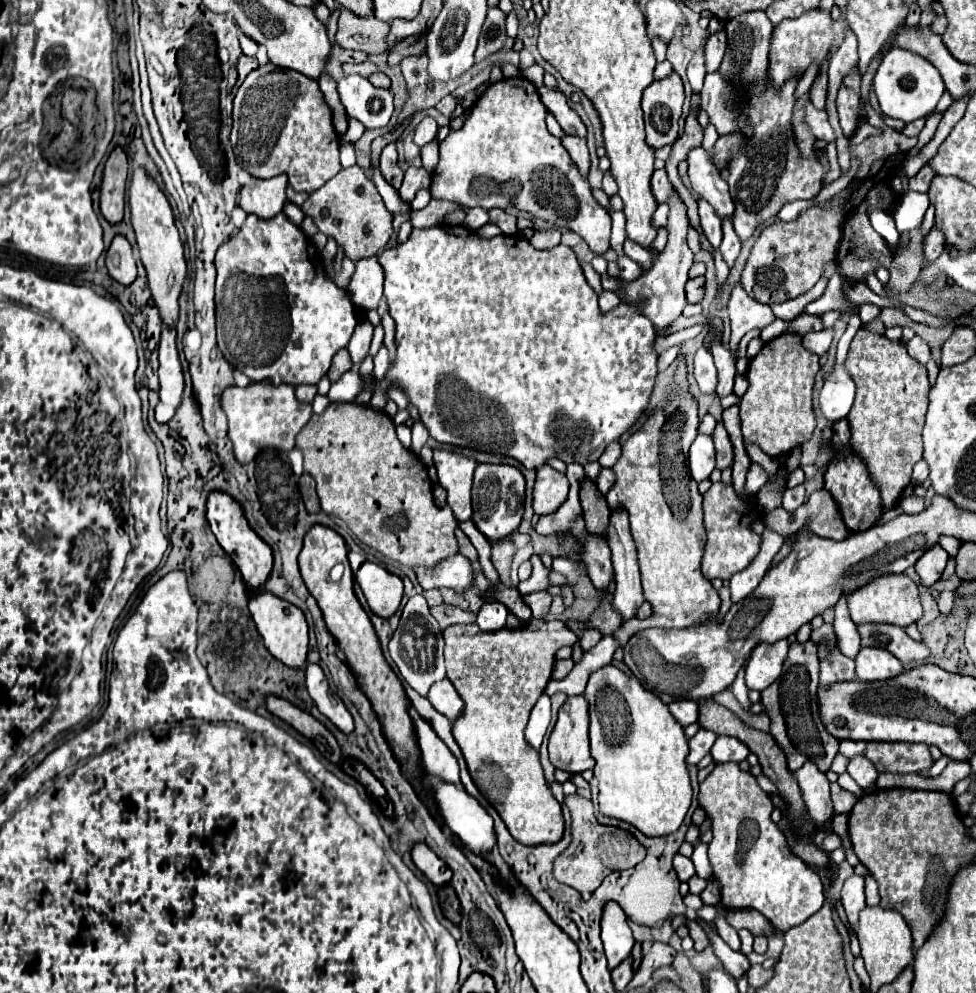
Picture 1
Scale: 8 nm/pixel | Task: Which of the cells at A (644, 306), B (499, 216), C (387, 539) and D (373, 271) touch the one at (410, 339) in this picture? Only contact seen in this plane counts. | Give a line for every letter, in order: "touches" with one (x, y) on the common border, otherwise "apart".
A: touches (640, 313)
B: touches (510, 234)
C: touches (342, 402)
D: touches (383, 272)

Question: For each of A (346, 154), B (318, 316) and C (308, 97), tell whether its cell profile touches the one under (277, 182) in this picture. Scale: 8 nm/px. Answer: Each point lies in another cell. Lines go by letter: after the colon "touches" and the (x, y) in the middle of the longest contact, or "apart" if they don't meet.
A: apart
B: touches (263, 217)
C: touches (272, 176)

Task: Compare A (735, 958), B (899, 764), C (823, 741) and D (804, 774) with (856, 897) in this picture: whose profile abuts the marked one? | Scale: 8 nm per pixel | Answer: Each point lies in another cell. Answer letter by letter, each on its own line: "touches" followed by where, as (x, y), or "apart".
A: apart
B: apart
C: apart
D: apart

